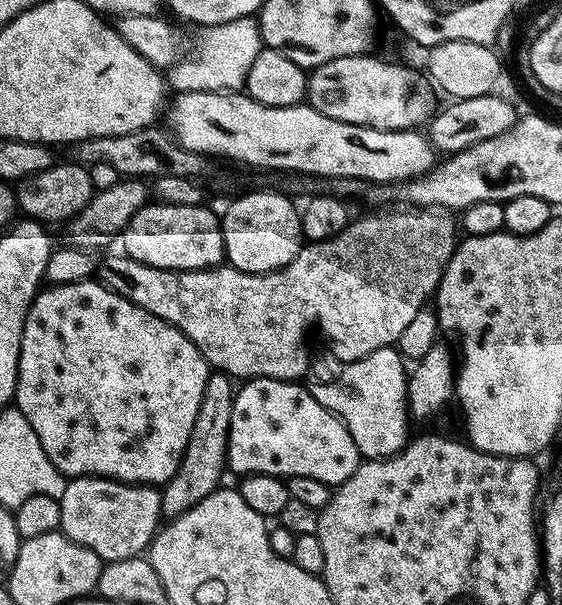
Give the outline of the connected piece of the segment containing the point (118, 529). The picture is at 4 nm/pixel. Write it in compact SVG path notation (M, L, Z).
M75 478L66 481L65 491L59 499L61 504L60 533L80 546L91 548L105 562L114 562L124 558L136 558L153 541L163 522L161 512L160 489L151 486L139 486L128 482L112 482L109 478Z

